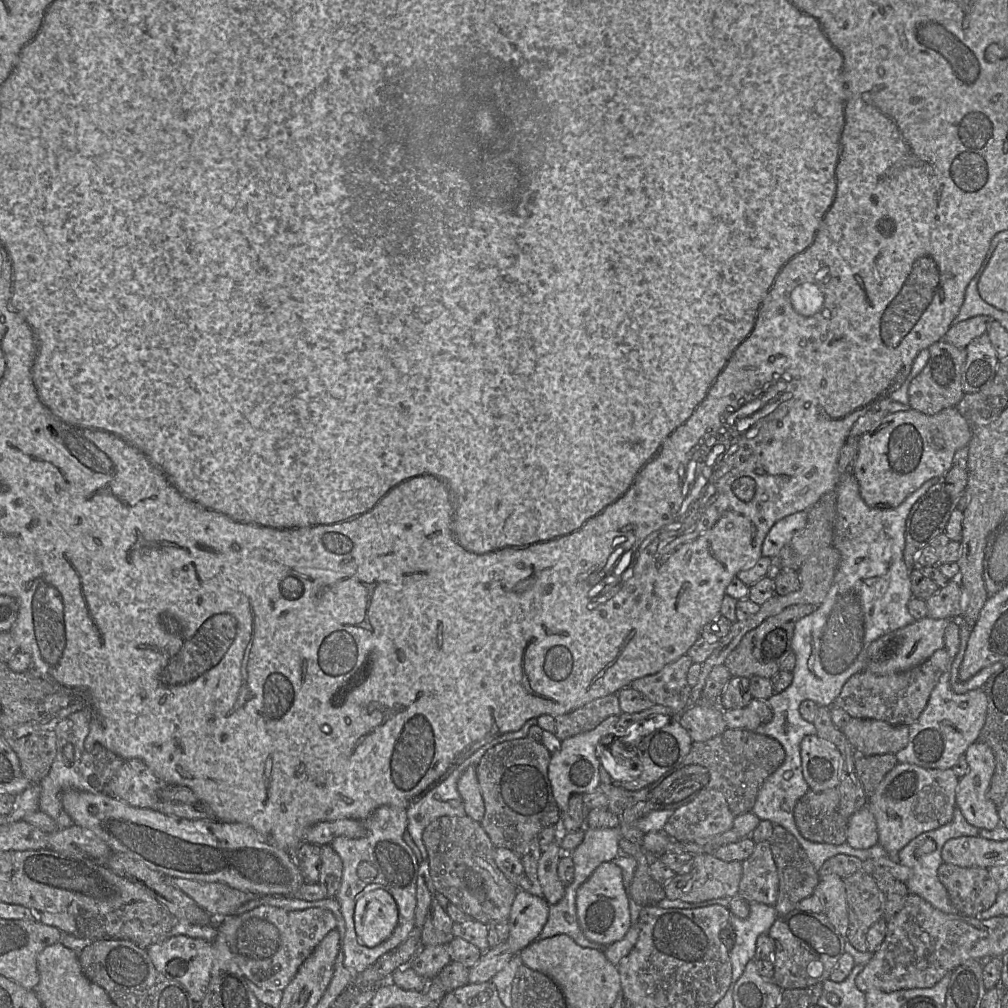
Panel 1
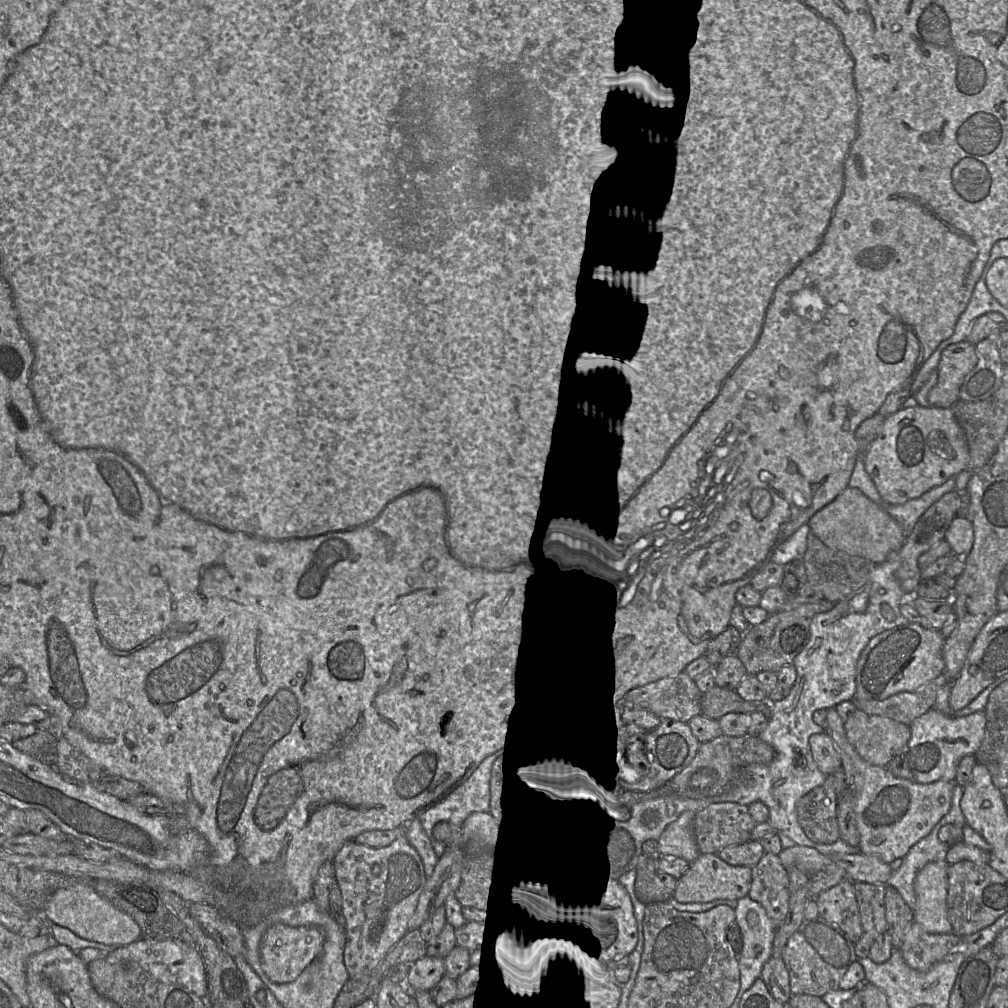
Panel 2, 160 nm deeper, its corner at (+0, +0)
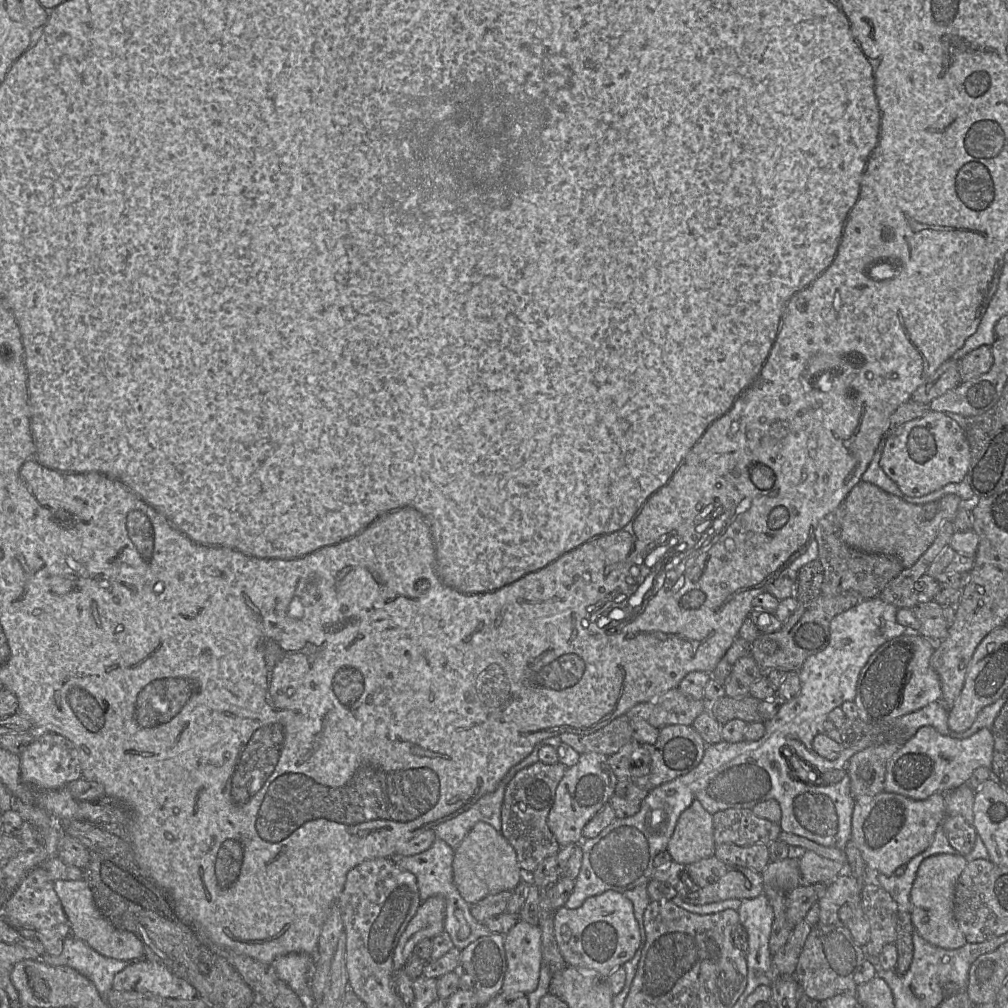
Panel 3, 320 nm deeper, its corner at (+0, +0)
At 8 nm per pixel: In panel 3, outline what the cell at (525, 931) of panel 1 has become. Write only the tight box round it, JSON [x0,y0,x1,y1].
[502,919,542,1000]

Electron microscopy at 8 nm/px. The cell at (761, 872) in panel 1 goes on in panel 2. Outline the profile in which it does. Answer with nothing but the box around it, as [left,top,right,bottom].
[748,853,789,927]

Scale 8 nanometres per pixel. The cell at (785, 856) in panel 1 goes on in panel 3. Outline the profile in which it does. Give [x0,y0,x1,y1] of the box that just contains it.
[770,920,812,983]

